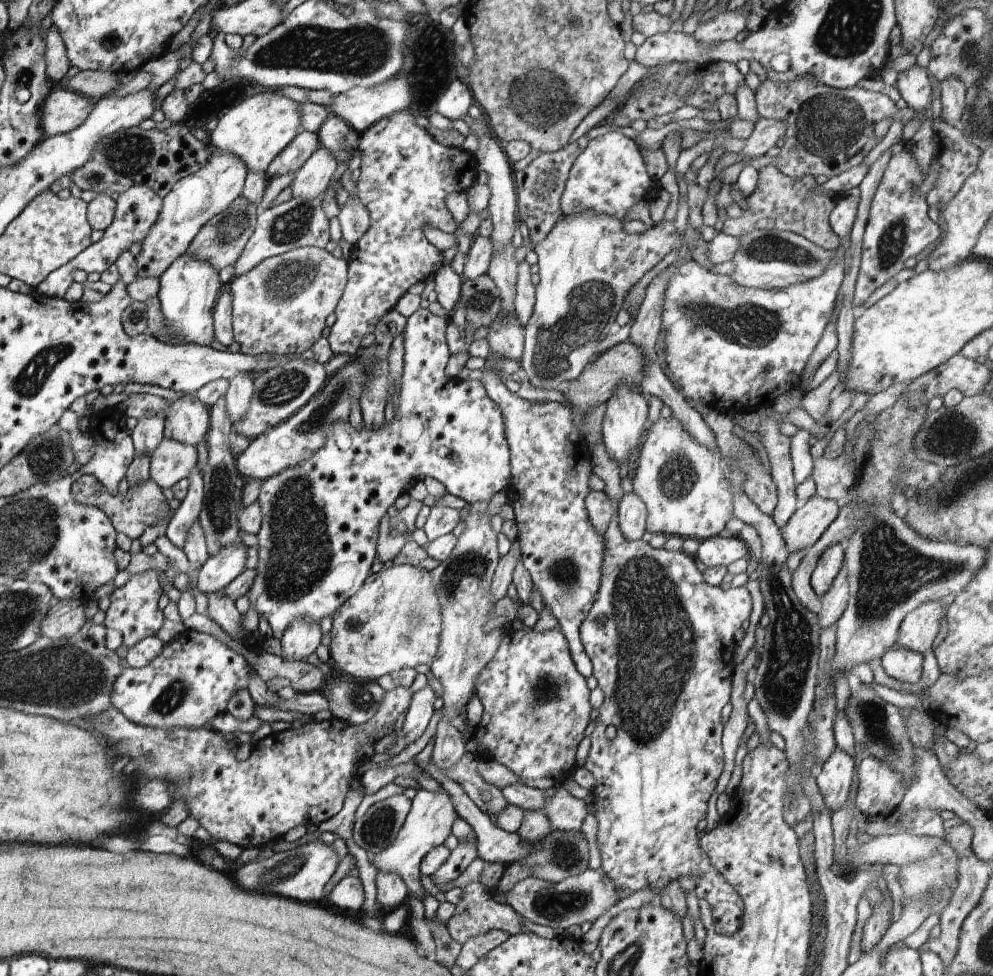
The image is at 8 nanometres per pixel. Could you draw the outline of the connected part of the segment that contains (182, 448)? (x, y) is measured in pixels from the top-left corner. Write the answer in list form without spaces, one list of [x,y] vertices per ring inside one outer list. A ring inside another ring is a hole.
[[[165,436],[151,454],[149,478],[162,488],[172,488],[186,479],[197,466],[198,452],[190,443],[180,442]]]

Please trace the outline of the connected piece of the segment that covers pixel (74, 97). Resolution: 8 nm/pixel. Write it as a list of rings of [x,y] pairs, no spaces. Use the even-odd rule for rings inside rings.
[[[54,90],[42,105],[42,128],[50,138],[78,128],[89,118],[95,102],[72,90]]]

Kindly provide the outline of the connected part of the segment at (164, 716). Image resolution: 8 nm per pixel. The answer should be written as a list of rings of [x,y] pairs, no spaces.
[[[186,630],[178,640],[166,644],[165,652],[160,653],[149,665],[142,668],[125,667],[113,686],[113,706],[137,725],[155,729],[201,729],[226,712],[228,700],[241,688],[247,688],[252,680],[258,679],[249,660],[236,652],[224,641],[213,635],[193,630]]]

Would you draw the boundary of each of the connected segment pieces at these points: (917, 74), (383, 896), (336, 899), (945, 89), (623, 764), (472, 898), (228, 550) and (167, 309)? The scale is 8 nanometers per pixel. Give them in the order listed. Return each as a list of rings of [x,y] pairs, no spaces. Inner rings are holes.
[[[913,65],[897,76],[896,87],[908,107],[921,114],[924,108],[930,106],[931,80],[926,67]]]
[[[377,871],[377,904],[383,913],[407,904],[410,892],[395,872]]]
[[[357,872],[346,875],[330,893],[330,902],[343,912],[356,912],[362,908],[364,889]]]
[[[947,76],[940,82],[940,100],[942,105],[942,116],[940,120],[958,122],[965,107],[965,84],[955,76]]]
[[[616,501],[612,504],[616,511],[613,512],[612,520],[603,534],[605,547],[599,589],[588,616],[580,625],[581,641],[593,664],[592,675],[605,694],[604,702],[599,708],[600,714],[596,719],[595,730],[591,734],[590,752],[584,766],[592,772],[596,780],[592,793],[596,808],[594,816],[598,822],[597,846],[603,871],[611,881],[615,882],[615,886],[621,892],[621,898],[626,898],[640,889],[650,888],[655,890],[656,902],[658,902],[663,888],[670,881],[686,875],[697,878],[700,876],[698,870],[704,850],[700,848],[696,824],[701,818],[706,817],[708,799],[715,792],[718,779],[724,770],[723,725],[720,721],[720,711],[731,699],[731,676],[736,665],[732,655],[737,646],[734,634],[742,626],[742,622],[748,620],[752,601],[745,586],[732,586],[728,590],[723,590],[720,585],[713,587],[708,584],[703,577],[703,572],[696,567],[694,555],[681,550],[668,551],[664,547],[657,549],[642,539],[629,541],[623,535],[619,525],[618,504]],[[598,616],[606,616],[603,626],[596,625]]]
[[[480,881],[472,882],[465,887],[463,899],[457,904],[455,915],[447,922],[450,936],[463,945],[468,939],[479,937],[490,930],[503,930],[510,935],[519,935],[526,931],[521,916],[506,902],[500,904],[493,899],[491,890]]]
[[[232,543],[220,549],[201,566],[198,588],[208,594],[227,587],[246,569],[248,547],[245,543]]]
[[[184,254],[159,279],[161,287],[158,297],[169,332],[158,337],[158,340],[168,344],[194,343],[208,346],[214,336],[213,308],[220,286],[223,286],[218,278],[218,270],[208,261]]]

